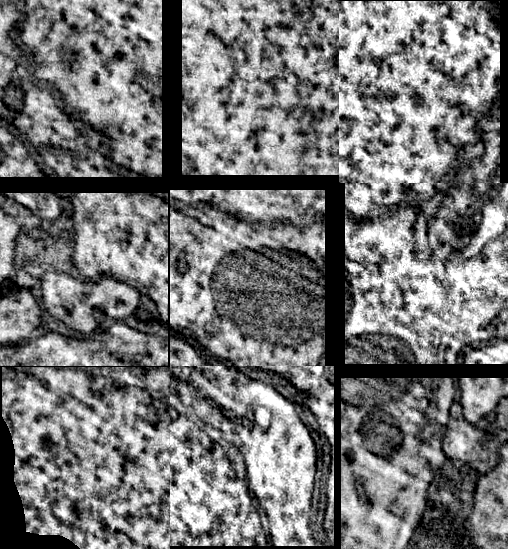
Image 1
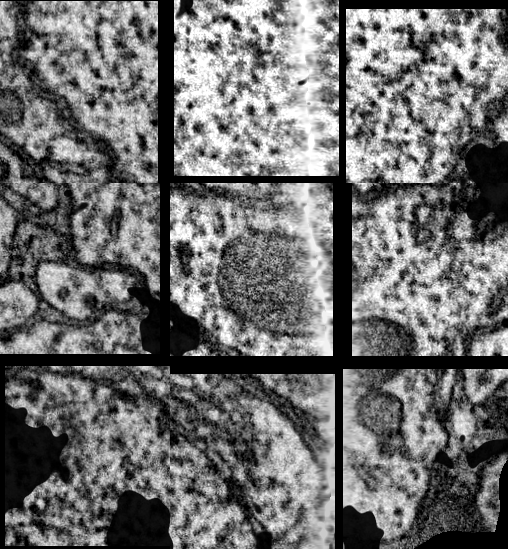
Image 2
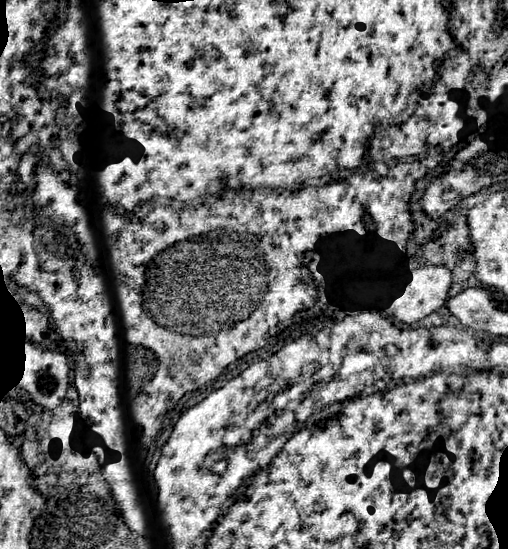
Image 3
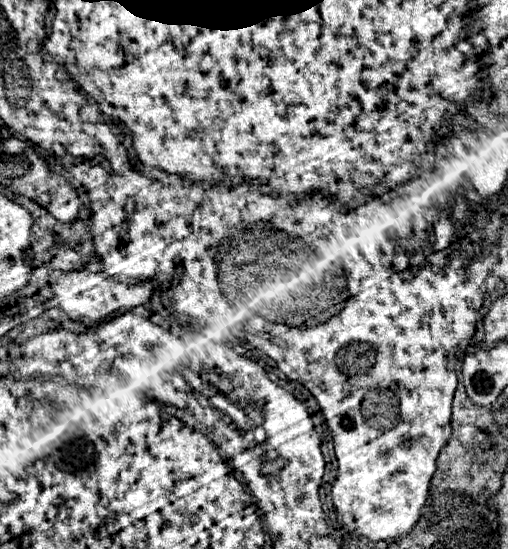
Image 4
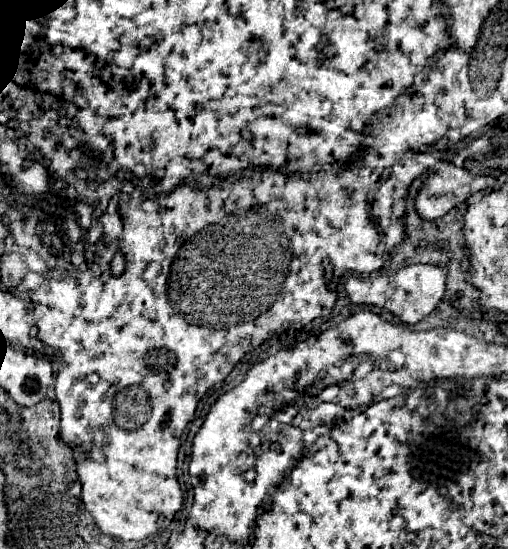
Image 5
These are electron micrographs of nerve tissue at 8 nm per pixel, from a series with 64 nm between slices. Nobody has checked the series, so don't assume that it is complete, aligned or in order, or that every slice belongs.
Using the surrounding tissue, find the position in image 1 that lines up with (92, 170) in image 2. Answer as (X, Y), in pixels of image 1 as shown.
(96, 153)

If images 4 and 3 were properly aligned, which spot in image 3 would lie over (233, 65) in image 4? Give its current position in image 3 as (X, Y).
(259, 63)

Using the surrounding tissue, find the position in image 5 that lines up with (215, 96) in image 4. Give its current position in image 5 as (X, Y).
(287, 93)

